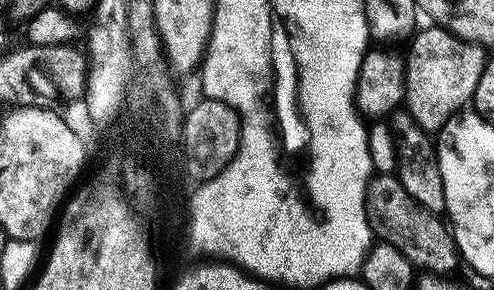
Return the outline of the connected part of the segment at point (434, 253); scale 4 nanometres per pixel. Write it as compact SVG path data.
M380 174L368 185L368 224L372 227L377 241L394 246L410 263L417 269L425 268L423 271L428 274L452 274L456 263L461 263L461 256L453 240L449 225L437 213L426 210L410 194L406 194L403 184L392 174Z

